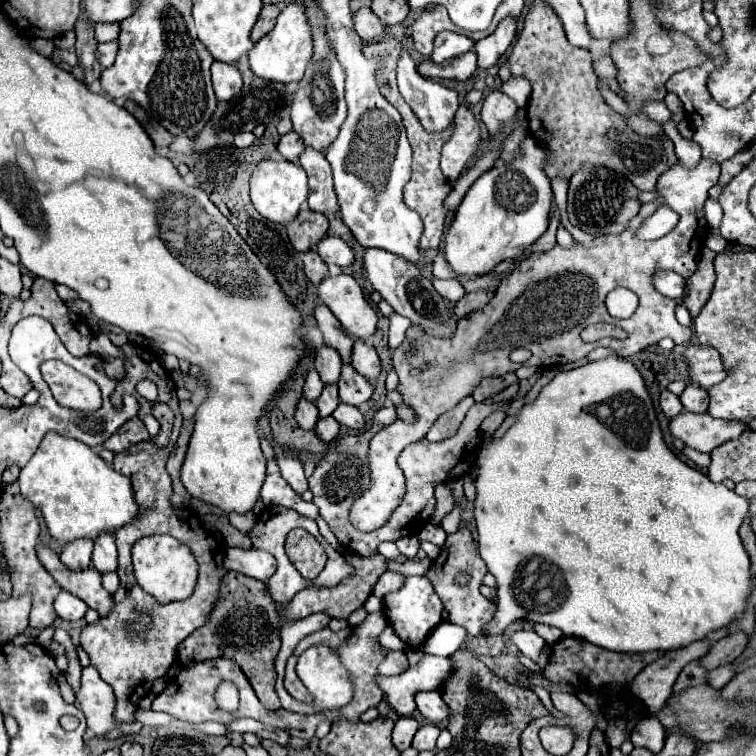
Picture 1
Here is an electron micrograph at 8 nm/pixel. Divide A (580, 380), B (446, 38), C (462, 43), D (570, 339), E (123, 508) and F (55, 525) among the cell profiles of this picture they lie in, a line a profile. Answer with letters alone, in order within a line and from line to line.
A
B C
D
E F

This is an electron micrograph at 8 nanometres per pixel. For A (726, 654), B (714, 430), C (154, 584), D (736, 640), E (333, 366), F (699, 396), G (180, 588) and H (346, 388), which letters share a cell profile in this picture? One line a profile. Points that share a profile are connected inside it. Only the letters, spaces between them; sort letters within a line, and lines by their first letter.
A D
B
C G
E
F
H

